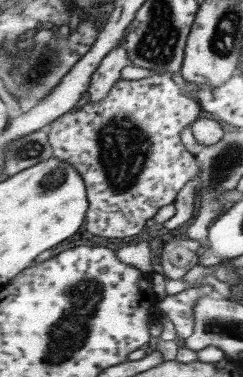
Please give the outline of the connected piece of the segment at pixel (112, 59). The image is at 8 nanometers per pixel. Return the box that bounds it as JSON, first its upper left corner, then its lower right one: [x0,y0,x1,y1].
[89,44,131,102]

